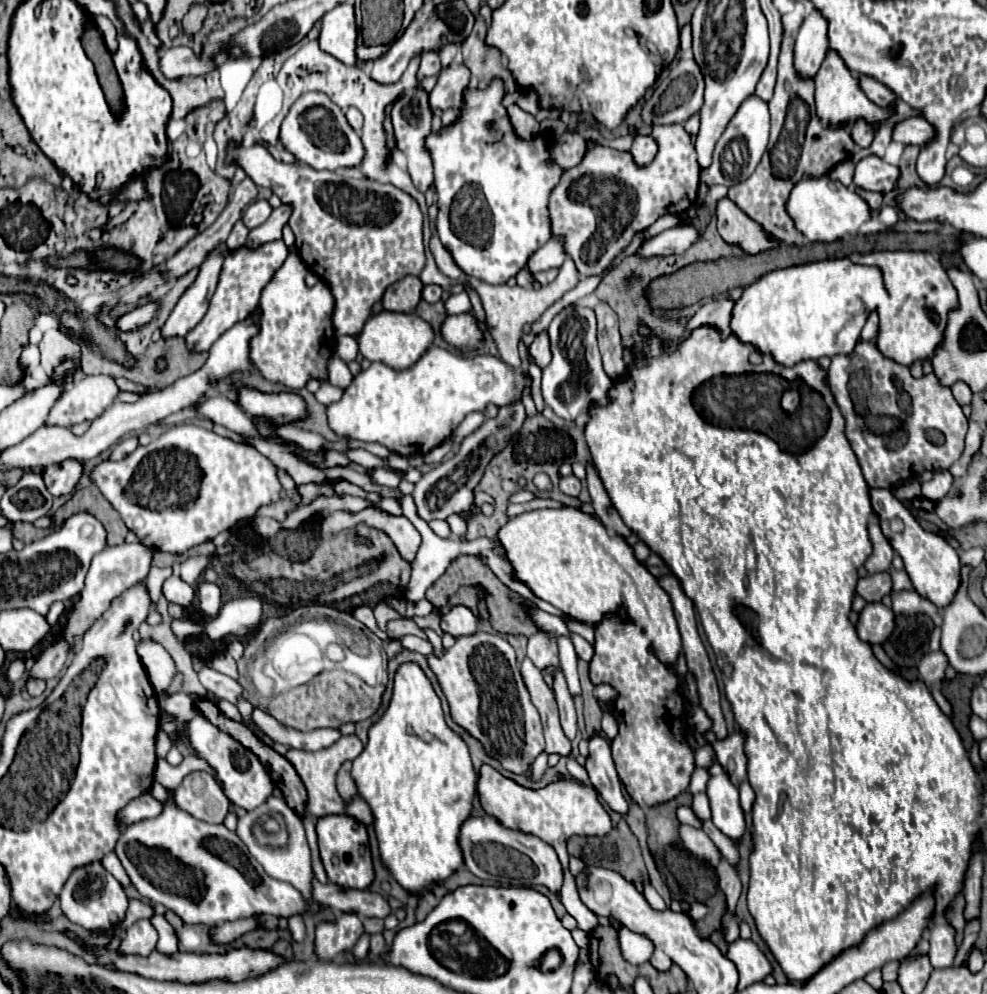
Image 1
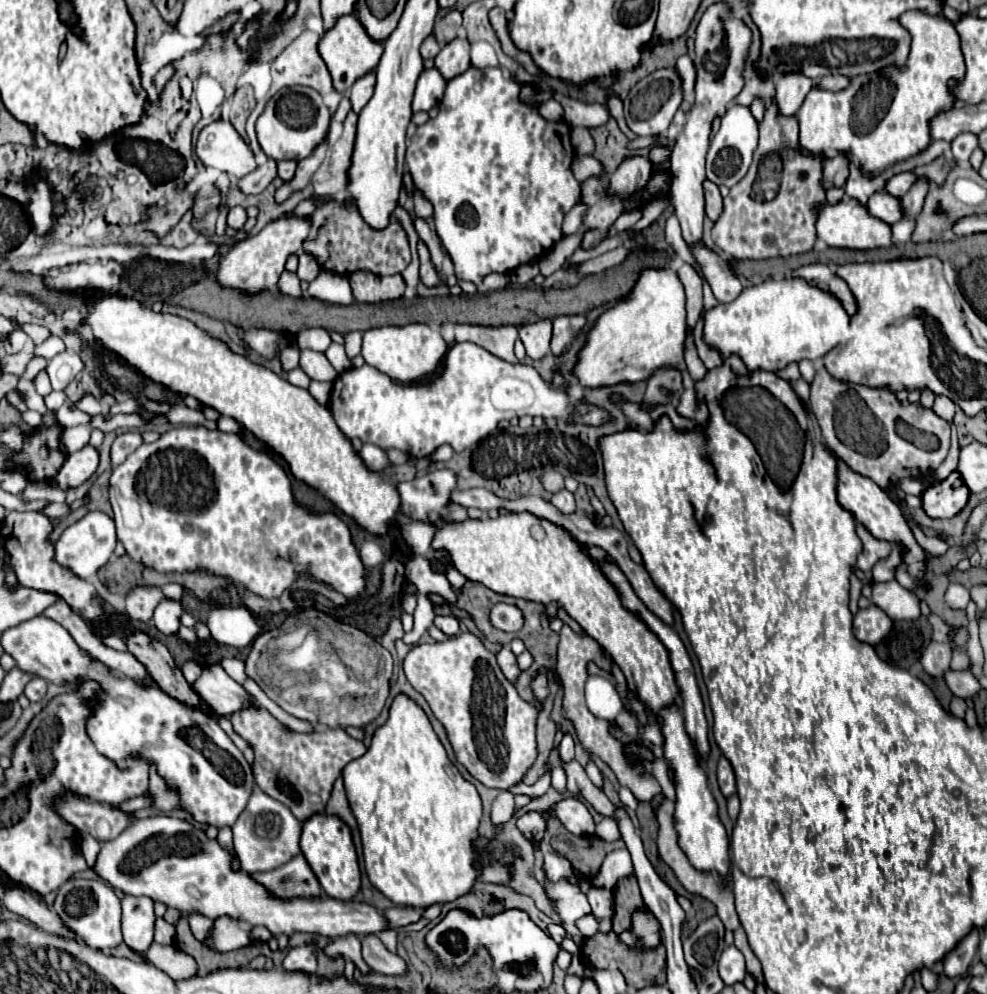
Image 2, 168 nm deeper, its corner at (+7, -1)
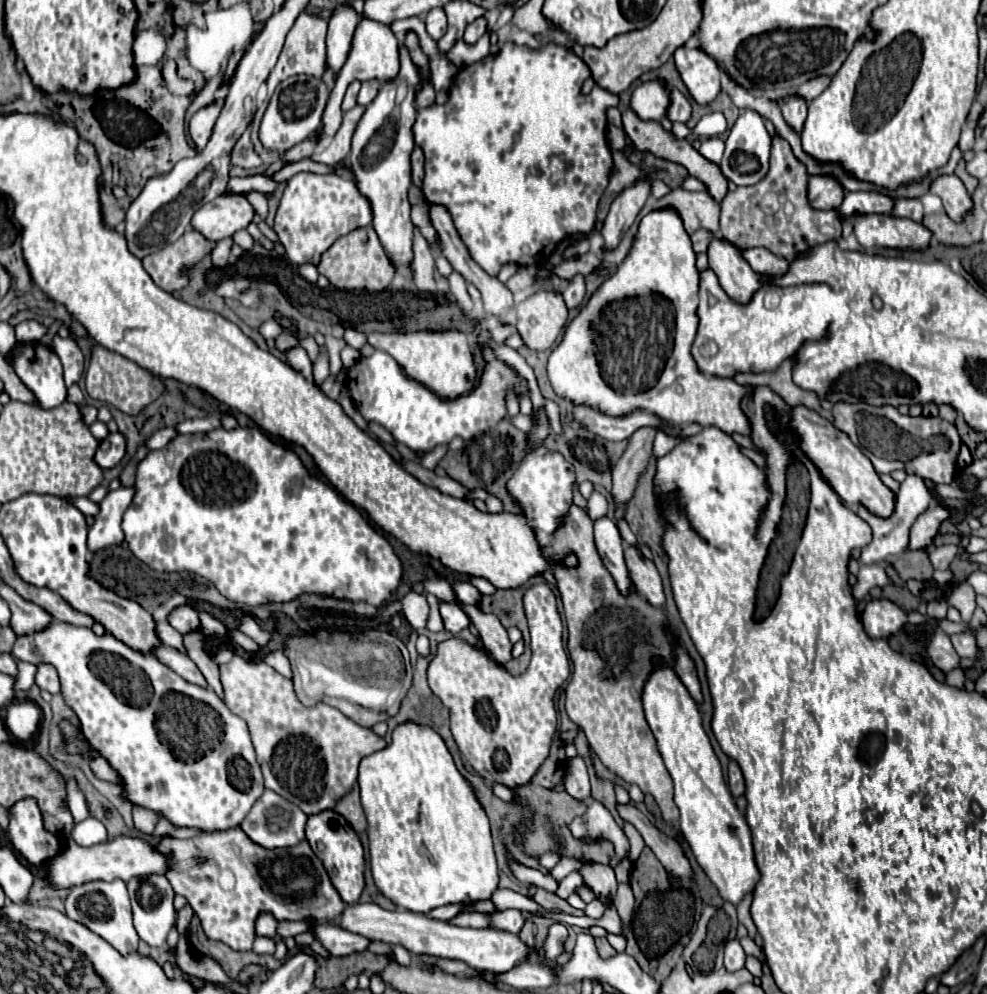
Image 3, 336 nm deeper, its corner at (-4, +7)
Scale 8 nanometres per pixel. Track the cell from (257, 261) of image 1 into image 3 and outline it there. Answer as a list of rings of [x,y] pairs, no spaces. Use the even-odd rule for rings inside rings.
[[[296,173],[288,179],[280,207],[274,219],[274,231],[280,237],[282,247],[288,253],[290,263],[318,265],[322,253],[342,235],[358,227],[372,223],[370,201],[358,191],[350,177],[338,175],[316,175],[316,173]]]

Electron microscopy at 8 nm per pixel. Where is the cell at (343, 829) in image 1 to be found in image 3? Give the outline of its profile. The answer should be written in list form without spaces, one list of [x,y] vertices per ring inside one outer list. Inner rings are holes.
[[[322,811],[322,813],[308,817],[306,839],[312,847],[312,851],[316,853],[316,857],[324,863],[324,867],[330,875],[330,881],[336,887],[336,891],[340,893],[342,901],[348,905],[356,903],[364,889],[364,849],[362,849],[358,835],[354,833],[354,829],[336,811]]]

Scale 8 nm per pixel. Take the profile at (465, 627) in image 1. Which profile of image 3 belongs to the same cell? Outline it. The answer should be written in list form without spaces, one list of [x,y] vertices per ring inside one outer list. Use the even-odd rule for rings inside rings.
[[[440,603],[440,615],[442,615],[442,621],[444,621],[444,627],[446,631],[450,633],[460,633],[462,629],[466,629],[470,625],[466,613],[458,607],[458,605],[450,605],[450,603]]]

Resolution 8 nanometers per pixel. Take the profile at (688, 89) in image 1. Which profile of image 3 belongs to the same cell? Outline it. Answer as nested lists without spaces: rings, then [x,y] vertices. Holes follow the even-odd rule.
[[[646,81],[632,91],[632,109],[640,119],[660,121],[668,109],[668,91],[662,81]]]

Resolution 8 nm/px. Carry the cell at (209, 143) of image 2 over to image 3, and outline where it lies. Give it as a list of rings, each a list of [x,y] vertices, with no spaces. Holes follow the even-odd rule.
[[[216,99],[208,107],[202,107],[200,111],[196,111],[194,117],[190,119],[190,123],[188,123],[188,135],[194,141],[194,145],[196,145],[198,151],[204,149],[204,145],[208,143],[208,139],[212,135],[212,127],[214,127],[220,111],[222,111],[222,99]]]

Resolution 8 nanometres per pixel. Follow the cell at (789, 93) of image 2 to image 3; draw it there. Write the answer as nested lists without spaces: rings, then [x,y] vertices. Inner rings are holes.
[[[794,95],[786,97],[782,103],[782,117],[792,131],[802,133],[802,127],[806,121],[806,101]]]

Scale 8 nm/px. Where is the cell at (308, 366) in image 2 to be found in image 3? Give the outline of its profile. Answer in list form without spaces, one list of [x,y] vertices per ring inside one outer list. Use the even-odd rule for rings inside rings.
[[[272,319],[264,321],[264,323],[258,327],[258,333],[260,333],[264,339],[270,339],[270,341],[274,341],[280,331],[282,331],[282,327],[278,327],[278,323],[272,321]]]

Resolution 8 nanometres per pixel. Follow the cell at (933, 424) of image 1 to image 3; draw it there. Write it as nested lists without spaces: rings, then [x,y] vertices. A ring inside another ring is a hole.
[[[866,403],[834,405],[834,425],[862,449],[862,453],[872,461],[874,469],[880,473],[890,473],[902,469],[914,473],[932,483],[952,483],[962,477],[956,459],[960,449],[960,437],[952,423],[936,417],[910,417],[900,415],[894,407],[870,407]]]

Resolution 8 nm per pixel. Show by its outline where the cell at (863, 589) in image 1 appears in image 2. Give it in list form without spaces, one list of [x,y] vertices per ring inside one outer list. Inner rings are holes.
[[[893,547],[891,555],[887,559],[881,559],[879,563],[875,563],[873,571],[871,571],[871,585],[875,583],[887,583],[895,577],[895,567],[901,563],[901,547]]]

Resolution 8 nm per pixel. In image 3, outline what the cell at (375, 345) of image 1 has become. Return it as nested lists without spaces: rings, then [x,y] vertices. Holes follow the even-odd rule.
[[[416,331],[416,333],[370,333],[368,343],[390,353],[406,373],[418,383],[430,387],[442,399],[468,395],[478,385],[478,369],[470,353],[470,345],[460,331]]]

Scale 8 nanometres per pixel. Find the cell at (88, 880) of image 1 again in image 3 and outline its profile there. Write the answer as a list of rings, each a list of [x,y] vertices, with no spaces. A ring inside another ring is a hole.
[[[116,879],[112,883],[106,881],[90,881],[78,887],[72,887],[66,897],[66,915],[82,925],[86,925],[90,931],[106,939],[120,955],[128,955],[138,951],[140,937],[132,925],[132,911],[130,911],[130,897],[126,883],[122,879]]]

